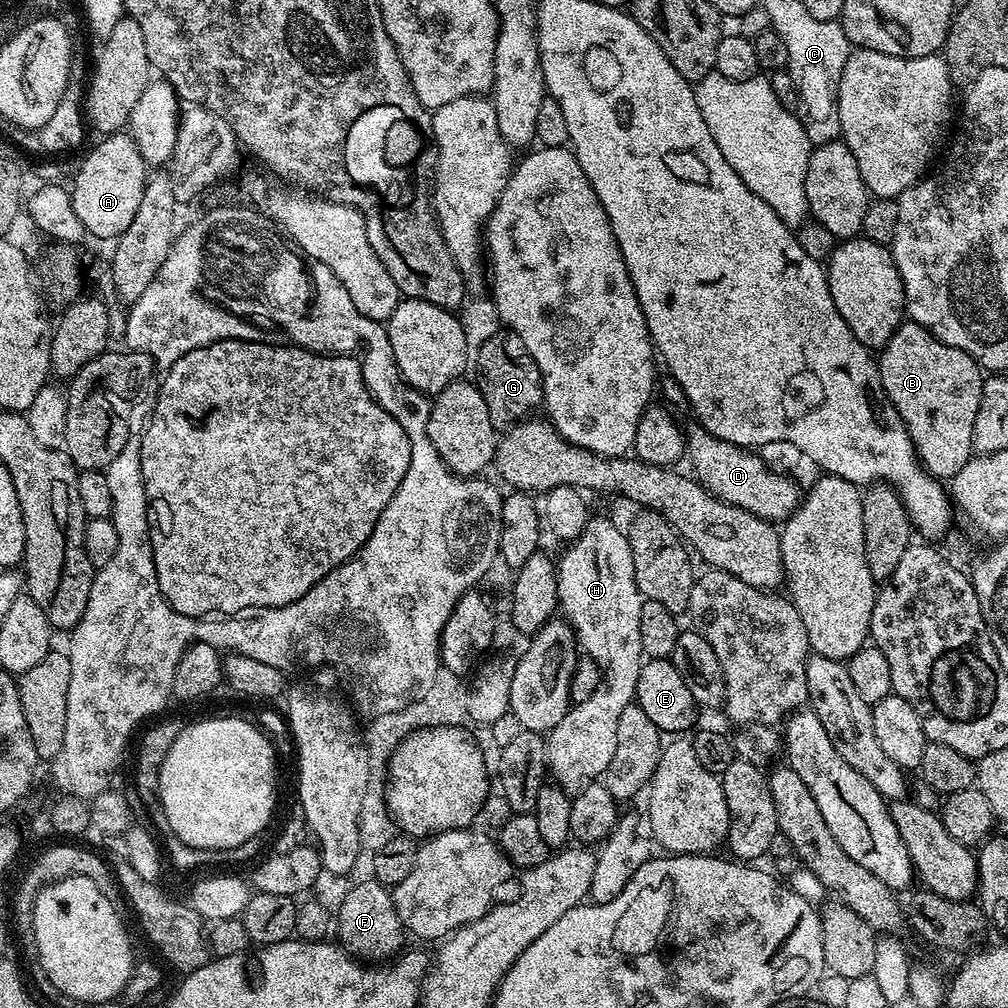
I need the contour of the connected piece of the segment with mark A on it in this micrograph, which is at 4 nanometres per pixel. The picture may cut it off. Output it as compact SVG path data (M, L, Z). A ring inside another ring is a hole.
M121 130L100 138L88 152L88 157L76 172L76 181L70 184L74 214L82 222L89 237L115 241L134 219L142 202L146 179L146 165L138 146L127 131Z

